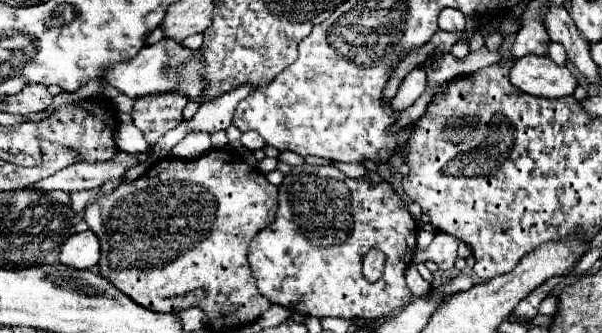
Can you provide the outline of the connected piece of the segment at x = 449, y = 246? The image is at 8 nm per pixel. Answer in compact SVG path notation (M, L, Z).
M438 232L432 240L432 244L426 250L418 250L414 256L414 262L426 262L432 260L438 264L440 270L452 270L454 262L458 258L458 240L450 234Z

